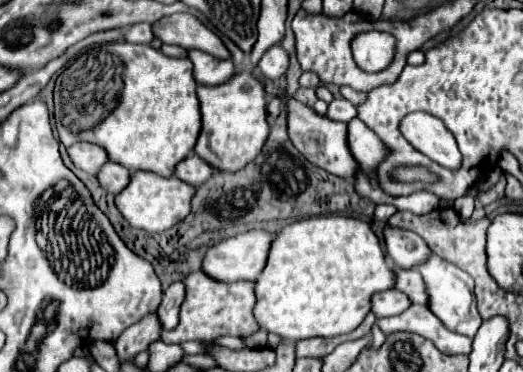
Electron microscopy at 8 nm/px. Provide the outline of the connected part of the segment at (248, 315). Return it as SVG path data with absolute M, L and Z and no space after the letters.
M194 271L186 275L182 283L186 287L186 297L180 307L180 323L176 329L162 333L164 343L184 343L194 341L194 337L220 337L220 335L244 337L260 329L252 315L252 307L256 303L252 281L238 281L226 285L206 277L202 271Z

